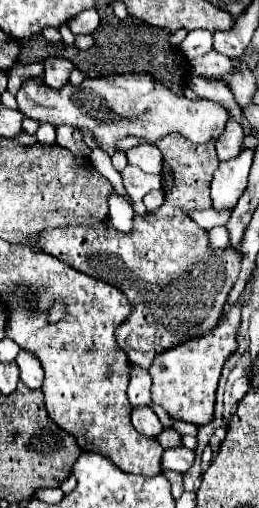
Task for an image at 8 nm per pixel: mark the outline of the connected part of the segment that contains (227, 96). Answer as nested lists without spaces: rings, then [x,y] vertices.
[[[191,77],[189,87],[195,91],[195,95],[199,99],[207,99],[207,101],[215,101],[215,103],[223,105],[231,117],[243,115],[241,107],[237,107],[233,93],[229,91],[229,87],[225,87],[225,83],[217,83],[217,81],[211,81],[205,77]]]

